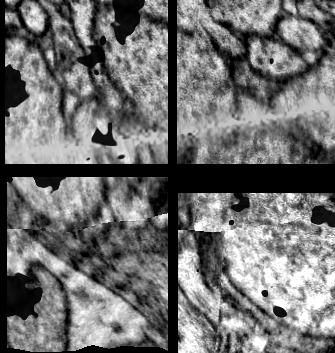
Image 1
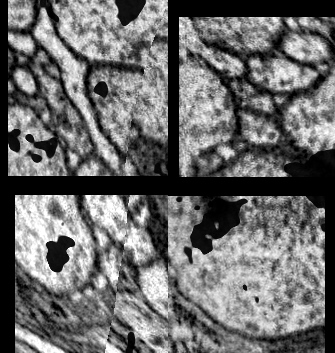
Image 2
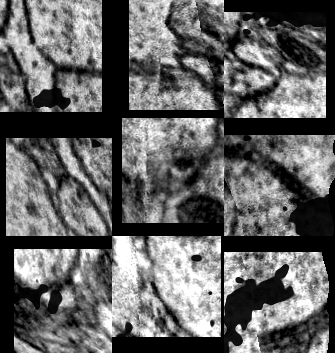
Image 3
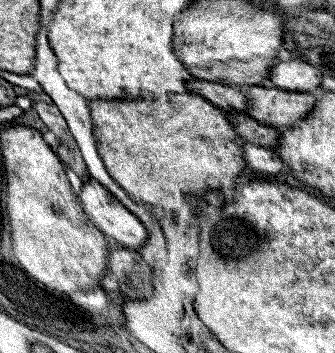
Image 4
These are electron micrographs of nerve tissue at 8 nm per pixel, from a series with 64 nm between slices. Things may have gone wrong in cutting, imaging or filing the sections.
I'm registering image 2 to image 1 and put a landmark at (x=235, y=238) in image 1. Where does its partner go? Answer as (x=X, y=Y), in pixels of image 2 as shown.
(x=177, y=248)

